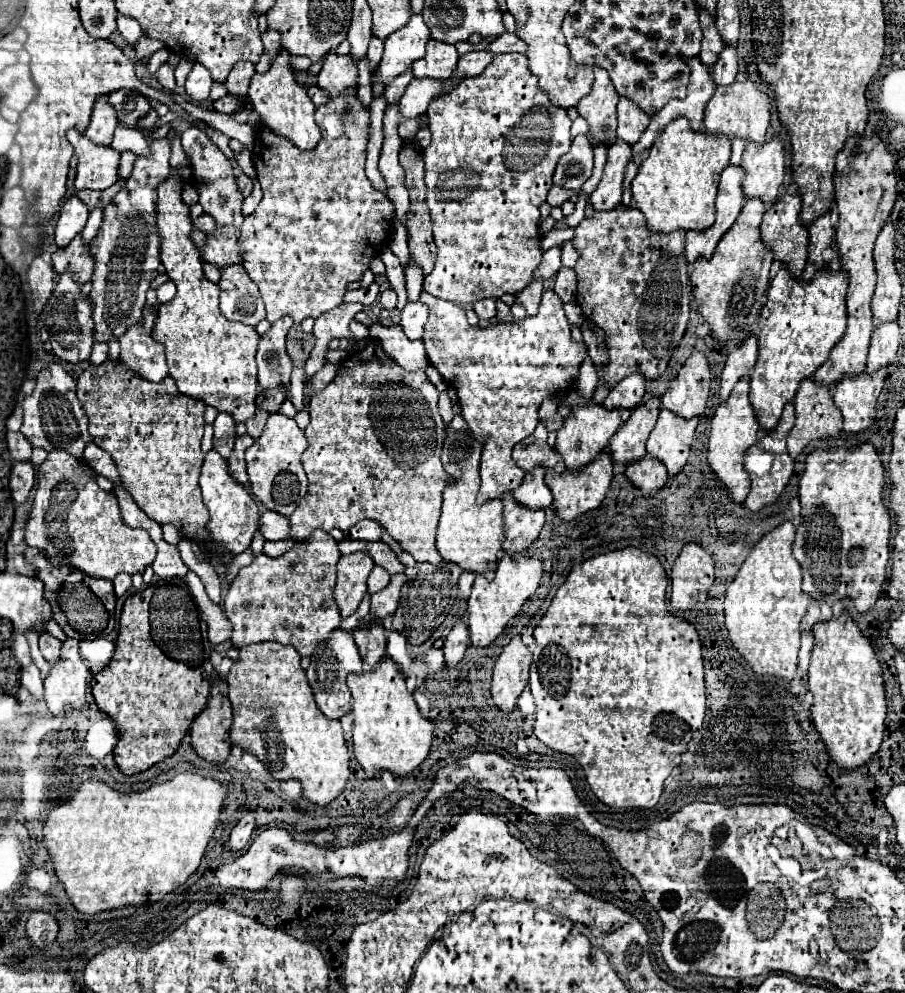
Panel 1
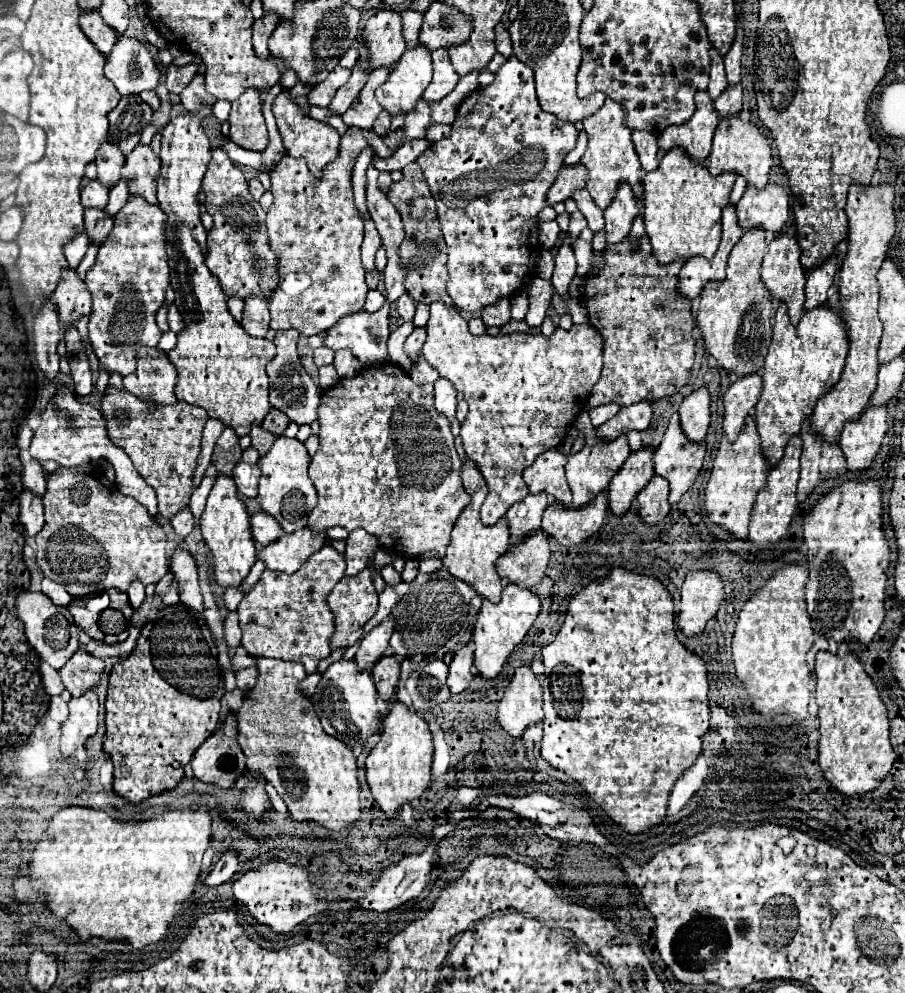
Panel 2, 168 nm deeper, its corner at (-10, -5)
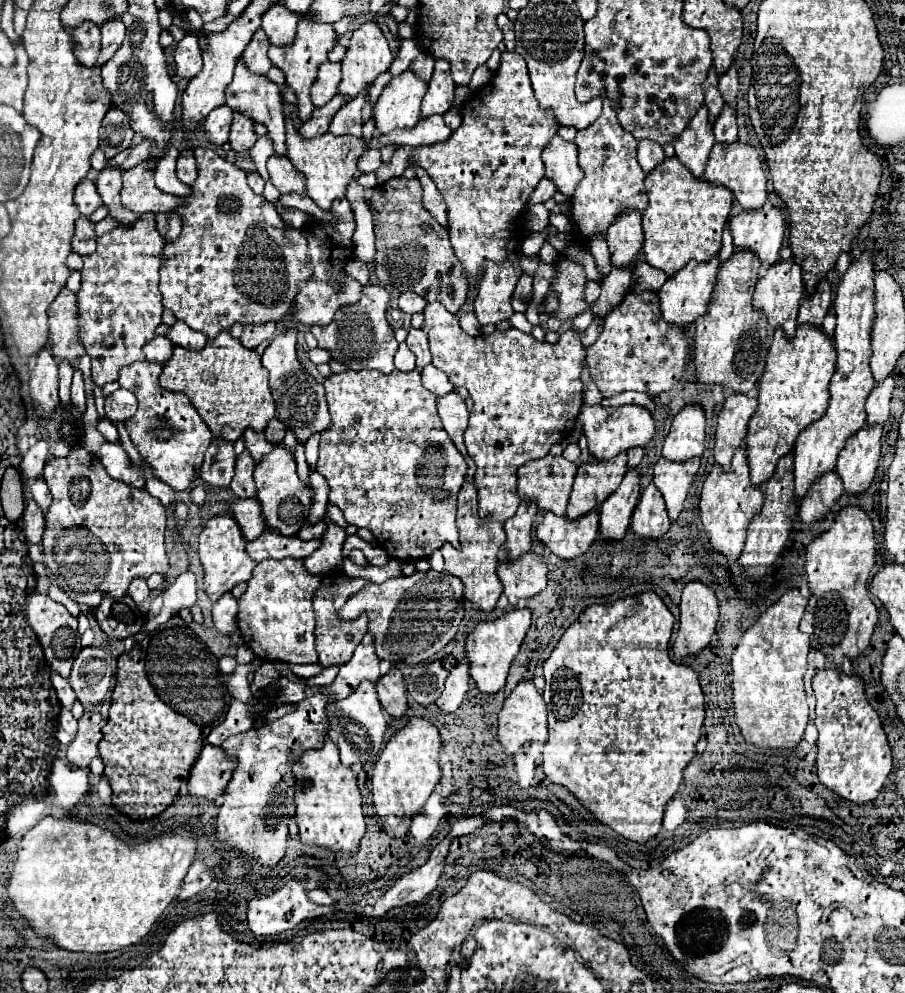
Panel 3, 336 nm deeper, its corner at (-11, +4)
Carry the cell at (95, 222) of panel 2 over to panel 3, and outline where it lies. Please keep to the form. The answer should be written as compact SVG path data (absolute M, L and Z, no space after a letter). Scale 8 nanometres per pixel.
M81 217L75 221L75 235L73 235L71 247L79 255L89 255L95 251L95 247L97 247L95 223L91 223L89 217Z

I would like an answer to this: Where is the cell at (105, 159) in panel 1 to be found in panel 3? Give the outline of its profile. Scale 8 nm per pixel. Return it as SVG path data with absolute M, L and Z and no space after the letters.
M83 179L77 189L75 189L75 203L81 211L81 215L91 215L103 201L99 199L99 193L97 193L97 187L93 181L89 179Z

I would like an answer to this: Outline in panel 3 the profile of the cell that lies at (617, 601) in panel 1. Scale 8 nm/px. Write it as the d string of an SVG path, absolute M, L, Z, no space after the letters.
M647 589L637 597L625 597L625 599L603 603L603 605L589 605L577 617L577 621L569 625L569 629L563 633L563 637L551 651L549 659L543 663L543 673L545 673L543 699L549 711L549 737L547 737L545 751L543 751L543 769L545 769L547 779L559 785L565 785L601 823L609 825L619 835L631 841L637 841L637 843L645 843L649 837L659 833L665 805L679 791L679 785L683 783L683 769L697 753L695 743L701 737L701 727L705 721L705 703L703 703L699 673L693 667L675 663L669 657L671 629L673 629L673 613L669 611L669 607L663 603L663 599L655 591Z

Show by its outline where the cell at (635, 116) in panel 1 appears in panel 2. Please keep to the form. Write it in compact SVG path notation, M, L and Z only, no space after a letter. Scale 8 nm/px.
M632 132L632 140L634 140L634 148L636 148L636 154L640 158L642 168L646 172L656 170L658 168L656 136L652 132Z

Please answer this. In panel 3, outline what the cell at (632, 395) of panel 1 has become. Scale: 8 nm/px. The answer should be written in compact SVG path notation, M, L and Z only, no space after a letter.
M583 405L581 413L579 413L579 421L587 435L589 453L595 459L611 459L617 453L627 451L637 445L645 447L655 433L655 423L653 423L651 413L639 405L623 405L623 407L615 407L615 409L605 409L601 405L593 405L593 407Z

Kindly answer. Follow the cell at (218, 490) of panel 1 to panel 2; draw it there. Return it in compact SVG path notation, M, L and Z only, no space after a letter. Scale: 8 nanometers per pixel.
M228 476L216 478L216 484L208 496L204 514L200 518L200 530L202 530L204 542L208 544L208 548L212 552L212 568L214 568L216 584L220 584L224 588L240 586L256 562L254 560L256 544L250 536L250 514L246 512L244 502L238 498L232 478L228 478Z

